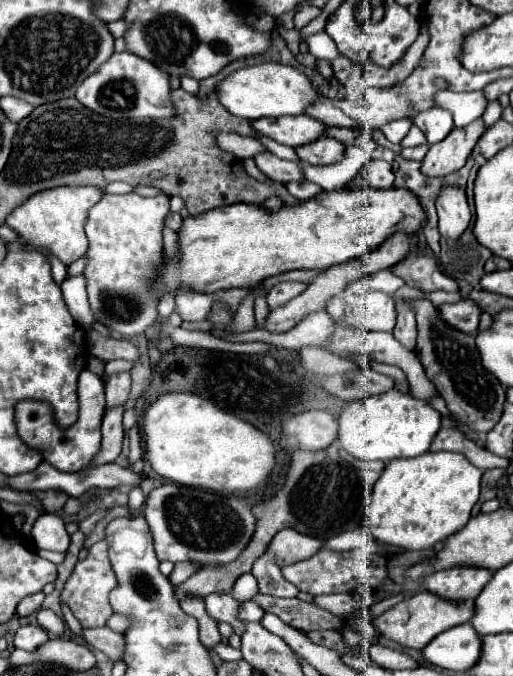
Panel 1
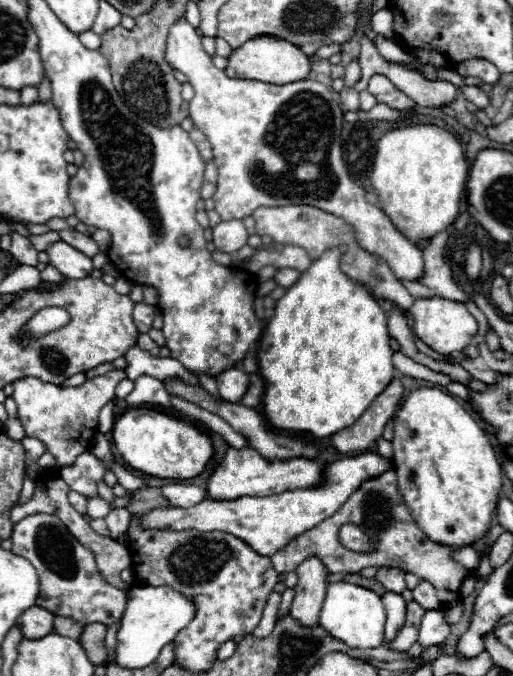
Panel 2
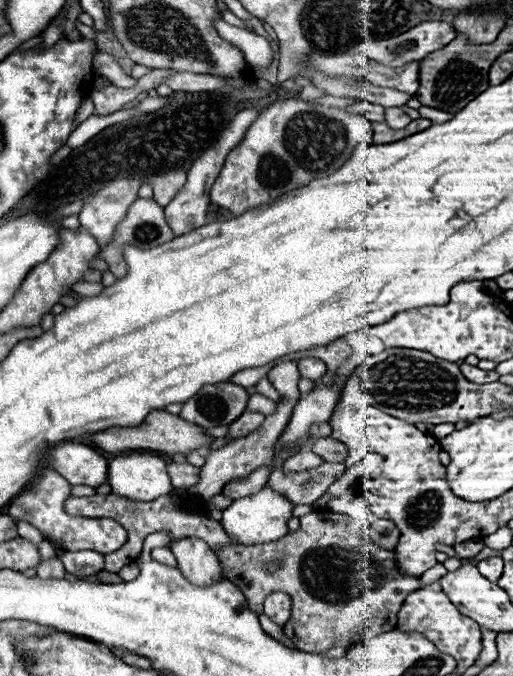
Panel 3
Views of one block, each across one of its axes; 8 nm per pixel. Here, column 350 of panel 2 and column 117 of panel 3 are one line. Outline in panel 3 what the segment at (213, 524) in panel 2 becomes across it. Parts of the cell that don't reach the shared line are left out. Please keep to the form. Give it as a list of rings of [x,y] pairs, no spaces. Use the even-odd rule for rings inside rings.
[[[132,452],[108,464],[108,478],[114,494],[148,502],[172,492],[166,460],[156,452]]]

